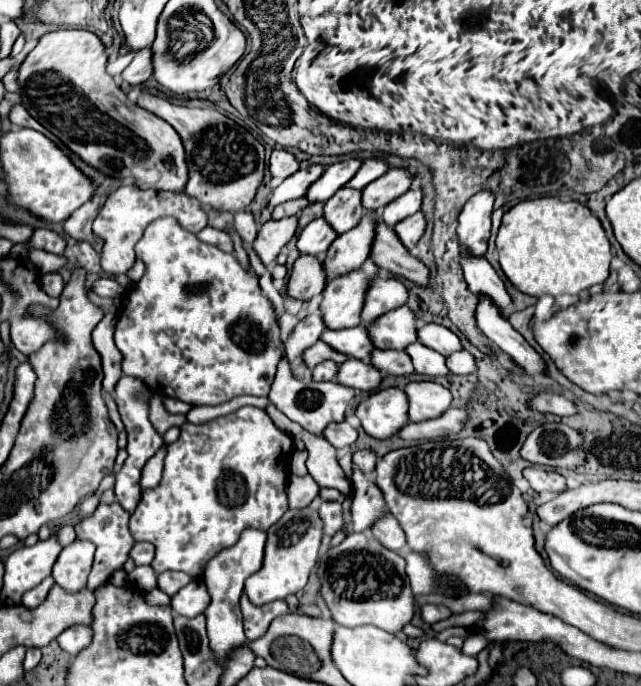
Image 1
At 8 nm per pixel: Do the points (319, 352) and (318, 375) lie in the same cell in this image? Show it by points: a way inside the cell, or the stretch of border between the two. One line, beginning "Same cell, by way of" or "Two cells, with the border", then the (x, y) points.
Two cells, with the border (312, 370), (319, 363), (322, 363), (326, 360), (335, 361), (335, 363), (338, 363), (339, 365)

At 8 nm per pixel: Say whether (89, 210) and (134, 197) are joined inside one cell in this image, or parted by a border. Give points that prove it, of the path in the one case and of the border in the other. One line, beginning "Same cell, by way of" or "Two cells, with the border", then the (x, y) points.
Two cells, with the border (94, 234), (92, 230), (94, 218), (98, 215), (100, 208), (103, 207), (106, 201)

